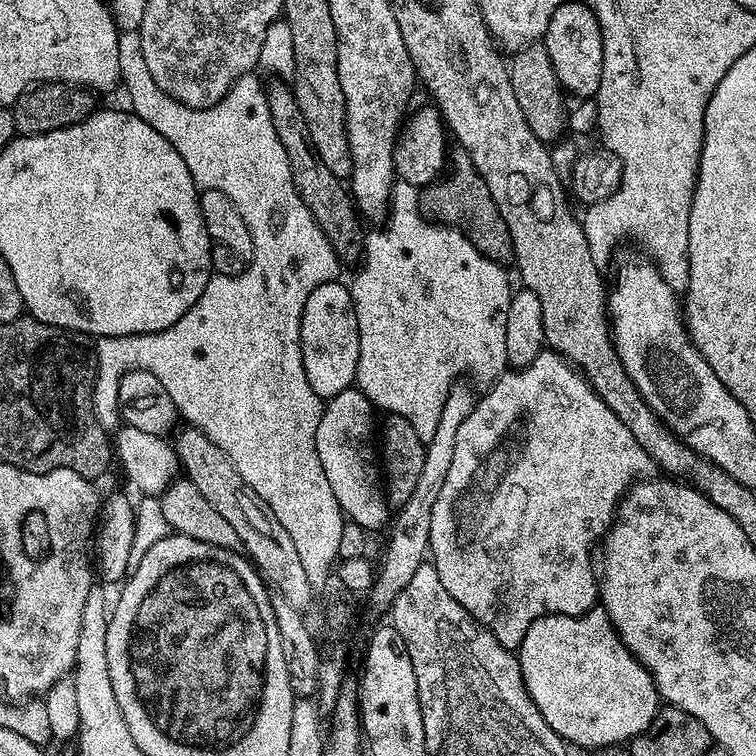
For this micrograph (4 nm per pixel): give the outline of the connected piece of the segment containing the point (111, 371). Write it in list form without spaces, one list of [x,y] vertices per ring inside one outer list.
[[[139,31],[120,32],[118,38],[118,70],[120,71],[120,84],[122,88],[128,91],[128,100],[132,103],[129,104],[131,111],[135,112],[138,118],[142,118],[142,122],[146,122],[146,126],[154,126],[154,130],[158,130],[158,134],[162,134],[162,138],[166,138],[166,142],[170,142],[170,146],[174,146],[174,150],[178,150],[178,154],[182,154],[182,162],[186,162],[186,170],[190,170],[197,189],[222,190],[222,194],[226,194],[226,198],[230,198],[230,202],[234,202],[238,214],[242,214],[246,226],[250,226],[250,238],[254,242],[254,250],[252,251],[252,258],[247,261],[242,275],[217,276],[214,274],[210,277],[206,282],[206,290],[202,294],[202,298],[198,298],[198,302],[194,302],[194,306],[190,306],[190,310],[186,310],[186,314],[182,314],[182,318],[178,318],[178,322],[174,322],[174,326],[150,334],[99,337],[95,341],[96,352],[94,348],[96,381],[92,384],[92,409],[98,418],[98,422],[105,430],[115,429],[121,423],[120,407],[118,406],[120,379],[132,368],[146,370],[150,374],[154,374],[154,378],[158,378],[158,382],[162,382],[166,394],[170,394],[177,413],[183,419],[185,416],[188,419],[185,421],[191,427],[202,430],[202,434],[206,434],[206,438],[210,438],[210,442],[214,442],[214,446],[218,446],[218,450],[222,450],[226,454],[226,458],[230,458],[230,462],[234,462],[234,470],[238,470],[238,474],[242,474],[242,482],[246,482],[246,486],[250,486],[250,490],[254,490],[254,494],[261,496],[270,505],[272,514],[278,518],[278,522],[282,522],[282,526],[286,526],[286,534],[290,534],[290,538],[294,538],[294,546],[298,546],[298,558],[302,558],[302,566],[306,569],[306,578],[310,578],[310,582],[314,586],[320,586],[320,584],[327,582],[328,575],[331,572],[333,575],[334,565],[338,560],[338,542],[342,539],[342,526],[346,523],[346,517],[344,511],[338,506],[338,498],[334,498],[334,490],[330,490],[330,481],[326,479],[326,470],[322,470],[322,462],[318,462],[316,435],[318,434],[318,422],[322,422],[325,401],[320,399],[318,394],[310,388],[309,379],[306,378],[306,370],[303,369],[299,330],[302,326],[303,307],[306,305],[306,298],[309,298],[316,286],[337,279],[336,271],[342,268],[342,261],[339,256],[336,256],[326,238],[326,234],[322,234],[318,222],[314,220],[314,214],[310,214],[310,210],[304,205],[298,190],[294,186],[294,178],[290,170],[290,158],[286,158],[286,150],[282,150],[278,130],[274,130],[274,122],[270,122],[270,106],[268,105],[265,81],[260,81],[256,77],[255,71],[250,71],[242,78],[238,78],[238,82],[234,82],[232,89],[214,106],[191,108],[174,98],[170,98],[170,94],[166,94],[166,90],[162,90],[162,86],[158,86],[154,82],[154,78],[150,78],[150,70],[146,70],[146,58],[142,58],[142,38]]]

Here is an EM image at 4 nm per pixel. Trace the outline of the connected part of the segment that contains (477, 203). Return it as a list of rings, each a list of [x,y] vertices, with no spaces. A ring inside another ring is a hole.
[[[456,146],[450,152],[452,176],[441,175],[439,180],[425,184],[420,188],[420,210],[437,224],[445,224],[447,228],[458,230],[483,256],[490,258],[495,264],[504,266],[513,259],[510,226],[506,226],[506,218],[502,218],[502,210],[498,210],[498,202],[494,202],[490,194],[490,186],[486,186],[486,178],[478,174],[472,165],[465,148]]]

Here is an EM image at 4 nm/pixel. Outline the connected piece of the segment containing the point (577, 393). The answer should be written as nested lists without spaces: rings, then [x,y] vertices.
[[[551,350],[542,351],[538,354],[538,358],[534,358],[534,362],[530,362],[530,366],[501,372],[495,380],[491,381],[489,388],[492,389],[485,396],[483,393],[477,399],[474,410],[466,418],[466,422],[462,422],[462,427],[458,429],[458,442],[454,442],[454,459],[450,461],[450,470],[446,474],[446,482],[442,482],[442,491],[438,494],[438,502],[434,502],[434,510],[430,514],[430,542],[428,543],[428,550],[430,562],[438,570],[438,578],[442,578],[442,586],[446,586],[446,590],[454,597],[454,602],[462,605],[483,628],[490,630],[494,634],[494,638],[498,638],[498,642],[502,642],[502,646],[516,650],[519,649],[522,638],[526,638],[526,630],[530,630],[530,626],[538,618],[543,616],[580,616],[583,612],[589,612],[591,608],[597,607],[598,572],[594,567],[594,560],[592,564],[592,547],[595,544],[597,547],[604,537],[607,536],[608,529],[612,526],[612,521],[616,519],[616,507],[624,499],[624,493],[641,478],[651,477],[654,472],[654,465],[650,454],[646,454],[646,450],[642,450],[642,446],[638,446],[638,441],[634,439],[634,434],[630,434],[630,430],[626,430],[622,418],[618,418],[618,414],[614,414],[614,410],[610,410],[610,406],[606,406],[606,402],[602,402],[602,398],[598,398],[598,394],[590,387],[583,372],[569,364],[557,352]]]

